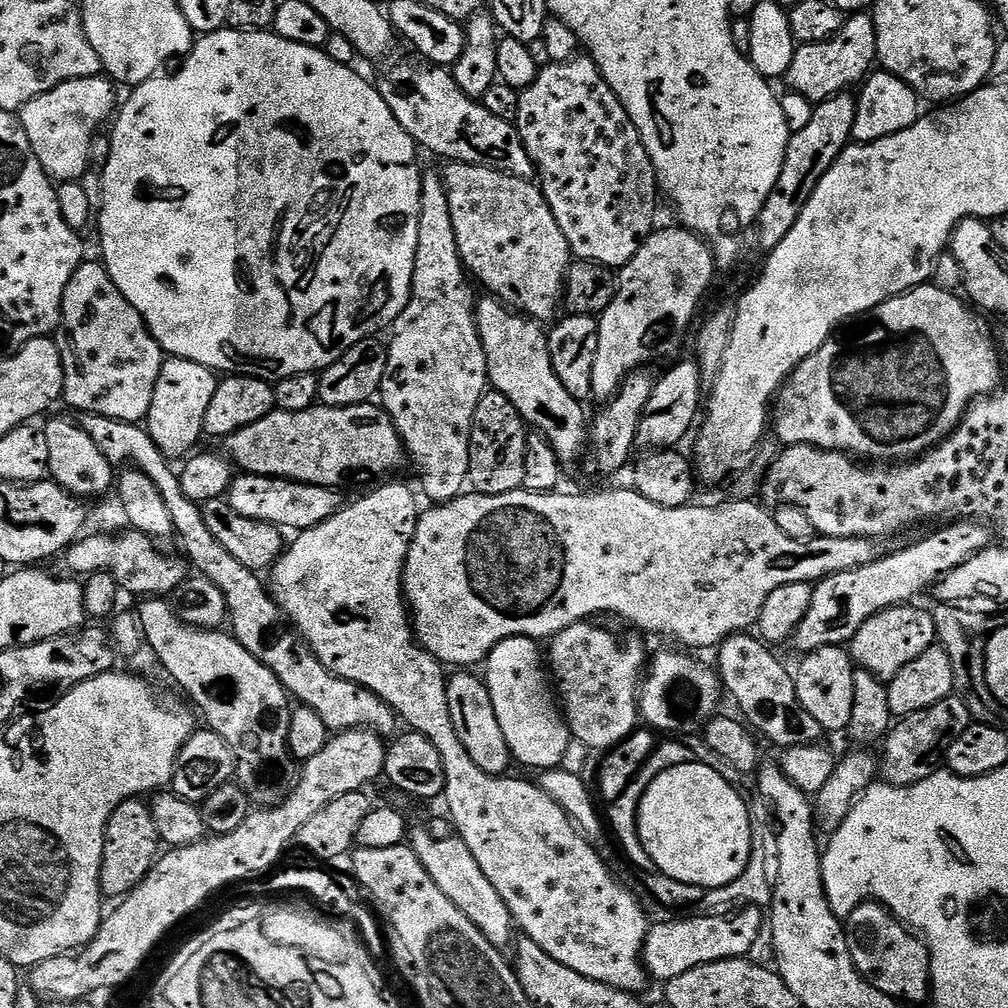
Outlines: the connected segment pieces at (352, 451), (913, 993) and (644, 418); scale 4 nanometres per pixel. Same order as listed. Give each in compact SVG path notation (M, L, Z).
M376 402L341 408L313 406L301 412L274 410L266 414L266 418L258 418L258 422L227 437L226 444L231 463L241 473L297 480L327 488L340 486L344 476L351 472L384 476L406 460L398 430Z
M865 902L846 918L846 931L850 954L854 958L854 966L866 979L882 994L892 996L898 1002L904 1000L924 1000L930 996L930 981L932 978L932 955L928 952L928 945L907 924L896 919L882 904Z
M688 358L681 364L676 364L661 380L657 379L652 385L652 393L650 394L650 402L646 402L646 410L642 412L637 426L636 446L645 451L668 450L677 447L689 432L697 414L698 406L702 404L702 396L700 400L700 380L698 375L698 365L695 359Z

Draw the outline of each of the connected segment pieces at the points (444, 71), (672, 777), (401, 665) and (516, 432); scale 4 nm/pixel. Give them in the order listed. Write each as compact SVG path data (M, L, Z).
M396 64L378 80L382 98L386 106L390 106L390 114L398 118L398 126L410 134L413 142L423 151L425 148L441 156L444 162L473 164L514 178L532 180L532 159L522 146L515 123L495 117L481 101L462 94L447 67L420 64Z
M702 762L674 766L658 774L642 794L637 810L638 834L655 864L655 871L705 890L733 883L747 869L752 852L753 823L753 817L748 817L748 808L736 793L735 786L728 784L722 773Z
M384 484L358 497L353 504L345 503L340 511L326 518L326 522L303 529L293 544L291 541L287 551L270 569L270 595L281 613L292 619L291 627L326 670L370 689L396 711L403 723L404 720L408 723L411 731L434 742L434 750L442 757L442 800L448 803L446 815L456 828L457 837L470 846L470 853L474 854L483 874L502 896L515 927L519 931L521 928L527 939L538 942L550 958L562 962L562 966L570 966L577 974L623 992L643 993L643 988L650 984L648 969L642 963L650 919L640 909L639 902L616 881L614 873L608 872L603 858L592 845L595 843L577 829L566 810L541 790L539 783L511 780L508 774L486 774L486 770L474 766L474 758L466 754L466 746L462 746L458 730L454 730L445 665L416 641L404 599L404 563L417 519L416 496L404 484Z
M495 390L485 391L478 402L478 410L474 410L474 422L470 430L470 466L468 467L468 484L477 496L497 496L519 492L524 487L526 474L526 446L530 439L529 429L523 418L514 410L514 402L506 398L506 394Z

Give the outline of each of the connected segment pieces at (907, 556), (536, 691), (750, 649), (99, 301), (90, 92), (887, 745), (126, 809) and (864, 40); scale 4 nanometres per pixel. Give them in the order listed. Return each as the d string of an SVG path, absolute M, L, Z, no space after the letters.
M962 518L948 522L937 532L921 538L917 544L902 548L898 552L881 555L870 566L855 568L842 574L834 574L819 581L812 589L810 610L798 626L790 641L800 654L807 654L826 646L844 646L852 641L854 634L862 630L866 618L874 618L887 608L899 604L913 603L924 591L935 589L936 583L950 570L970 562L974 554L993 547L994 533L987 523Z
M529 636L506 638L494 646L486 661L487 668L490 702L494 702L494 714L498 714L498 726L502 726L502 734L512 752L513 761L535 770L560 767L566 746L573 738L554 695L541 645Z
M741 634L731 636L722 641L715 653L715 667L720 674L721 685L734 703L740 707L739 715L743 717L753 733L765 736L772 744L777 744L777 749L783 750L790 746L816 746L821 743L822 738L825 739L826 733L822 726L818 726L818 722L814 722L814 718L810 718L810 714L806 714L806 710L802 710L802 702L798 702L798 694L796 693L796 682L791 671L784 669L784 664L775 656L773 649L765 644L763 640L752 634Z
M80 263L78 270L74 270L66 286L66 294L62 298L60 307L60 326L54 336L64 371L62 400L70 407L77 408L77 413L80 414L89 412L100 414L102 418L114 418L122 422L140 424L148 417L155 382L163 368L166 353L159 342L149 334L138 310L134 310L134 306L126 302L118 286L114 286L108 269L103 263L88 263Z
M104 74L78 78L62 82L46 94L38 94L38 98L26 102L26 106L20 109L20 126L42 170L53 181L76 182L87 170L92 139L101 131L100 123L108 115L111 117L117 107L115 90L113 81Z
M953 694L942 698L942 702L937 702L930 706L930 710L918 710L918 714L901 716L893 723L892 731L884 737L882 749L884 753L878 756L878 772L882 777L883 783L893 784L894 786L914 786L926 778L933 776L938 769L945 763L948 751L953 742L974 722L974 716L968 709L968 704L963 700L963 695Z
M143 799L127 800L110 814L104 845L102 846L102 870L100 890L105 897L123 898L146 878L146 874L156 864L162 852L162 841L158 826L154 826L152 809Z
M852 14L845 19L842 30L838 30L834 38L797 47L786 83L791 91L802 94L802 98L819 102L855 89L873 71L876 63L876 27L872 16Z

